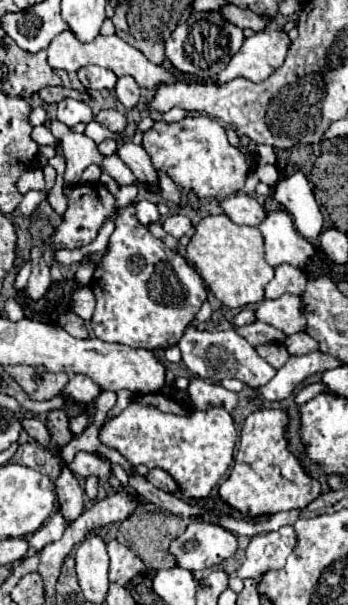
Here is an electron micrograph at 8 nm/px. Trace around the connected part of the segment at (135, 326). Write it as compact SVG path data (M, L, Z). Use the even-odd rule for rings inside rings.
M126 205L118 211L116 229L108 241L106 255L96 265L92 291L96 295L96 311L92 315L92 329L98 339L108 343L122 343L132 349L168 349L176 345L182 337L182 331L192 323L196 313L200 311L202 301L206 299L206 289L202 287L202 279L198 271L188 265L188 261L168 249L160 239L156 239L138 219L134 213L134 205Z

